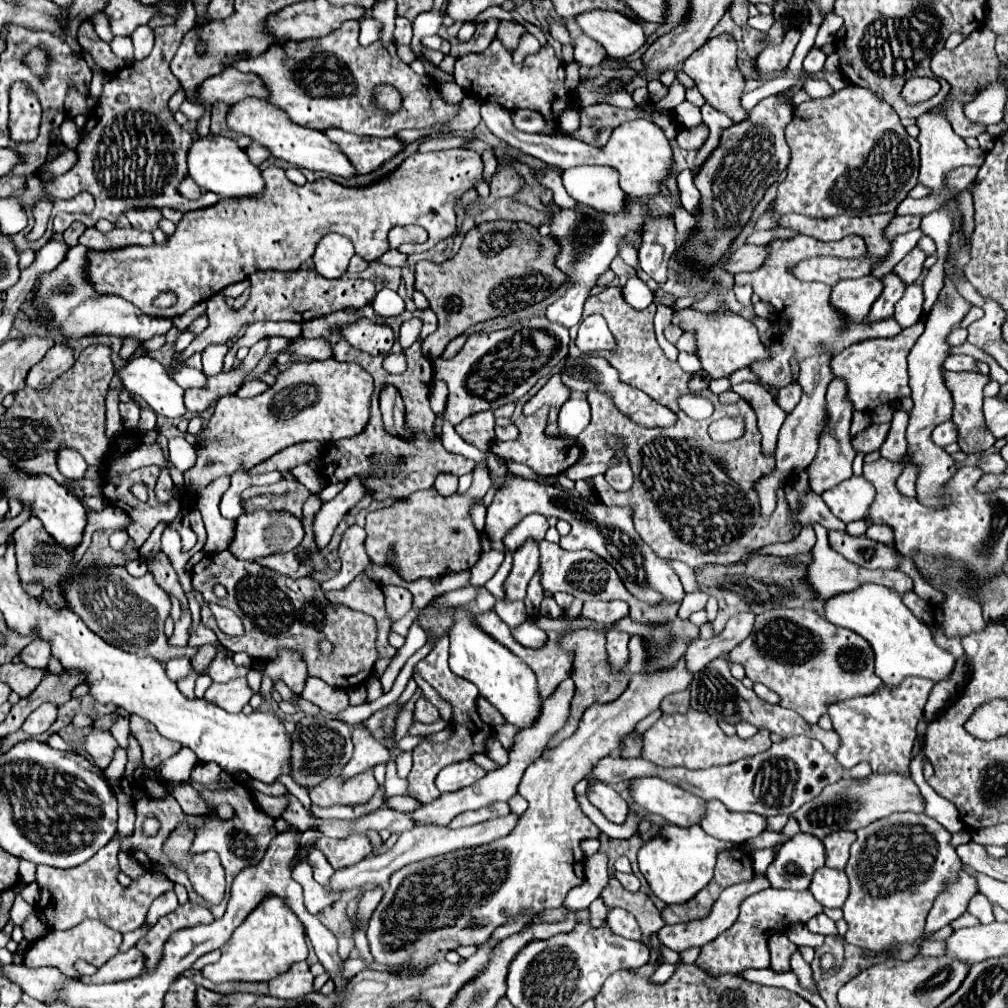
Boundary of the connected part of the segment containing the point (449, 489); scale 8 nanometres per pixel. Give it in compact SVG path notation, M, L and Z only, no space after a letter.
M440 474L434 481L434 487L440 495L447 497L457 491L458 488L458 477L452 474Z

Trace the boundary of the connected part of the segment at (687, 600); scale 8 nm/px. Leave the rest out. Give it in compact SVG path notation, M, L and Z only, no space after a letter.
M698 591L698 593L688 593L688 595L684 597L678 613L694 613L694 611L698 611L698 609L704 609L706 601L708 601L708 595L702 593L702 591Z

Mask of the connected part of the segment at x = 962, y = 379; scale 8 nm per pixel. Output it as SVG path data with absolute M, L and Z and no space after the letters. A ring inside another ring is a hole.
M946 371L944 379L948 381L948 389L954 397L952 421L960 429L960 449L970 453L984 453L996 441L992 433L988 433L984 425L984 417L980 413L982 407L982 389L990 381L990 375L984 373L952 373Z

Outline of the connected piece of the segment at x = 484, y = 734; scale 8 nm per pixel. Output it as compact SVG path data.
M444 635L436 647L422 659L418 661L418 665L414 667L414 671L426 679L438 693L440 697L444 697L446 701L452 703L454 707L454 715L452 715L452 729L454 729L454 737L446 743L430 743L430 741L422 741L418 747L412 749L412 757L414 757L414 767L408 775L408 783L410 783L410 795L414 799L418 799L420 803L432 803L434 799L440 797L440 791L438 787L434 785L434 779L438 775L440 769L444 769L446 765L452 765L456 761L464 761L464 759L470 759L472 753L484 753L484 747L486 747L486 741L488 737L492 737L492 727L486 725L478 711L476 711L476 699L478 699L478 689L462 679L462 677L456 677L454 673L450 673L450 667L448 667L448 637Z

